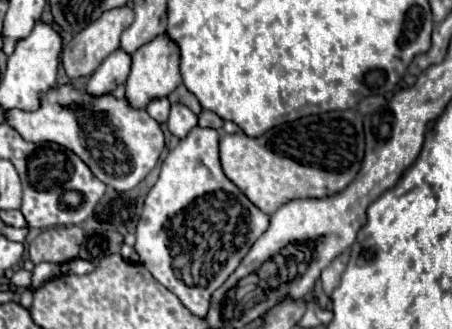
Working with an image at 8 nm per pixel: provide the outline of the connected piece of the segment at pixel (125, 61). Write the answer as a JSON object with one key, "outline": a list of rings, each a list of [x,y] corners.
{"outline":[[[124,49],[112,51],[86,85],[88,93],[112,93],[120,83],[126,83],[132,57]]]}

